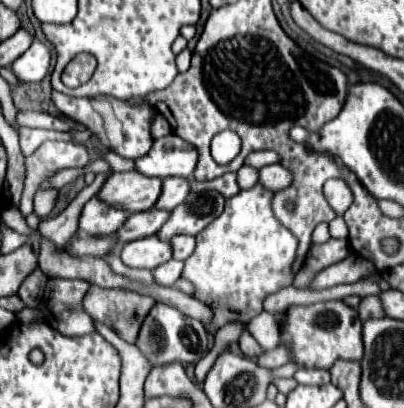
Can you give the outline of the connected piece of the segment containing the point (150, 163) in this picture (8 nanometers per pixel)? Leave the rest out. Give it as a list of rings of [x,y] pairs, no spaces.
[[[176,135],[154,141],[150,153],[136,159],[136,171],[148,177],[192,177],[198,161],[196,149]]]

